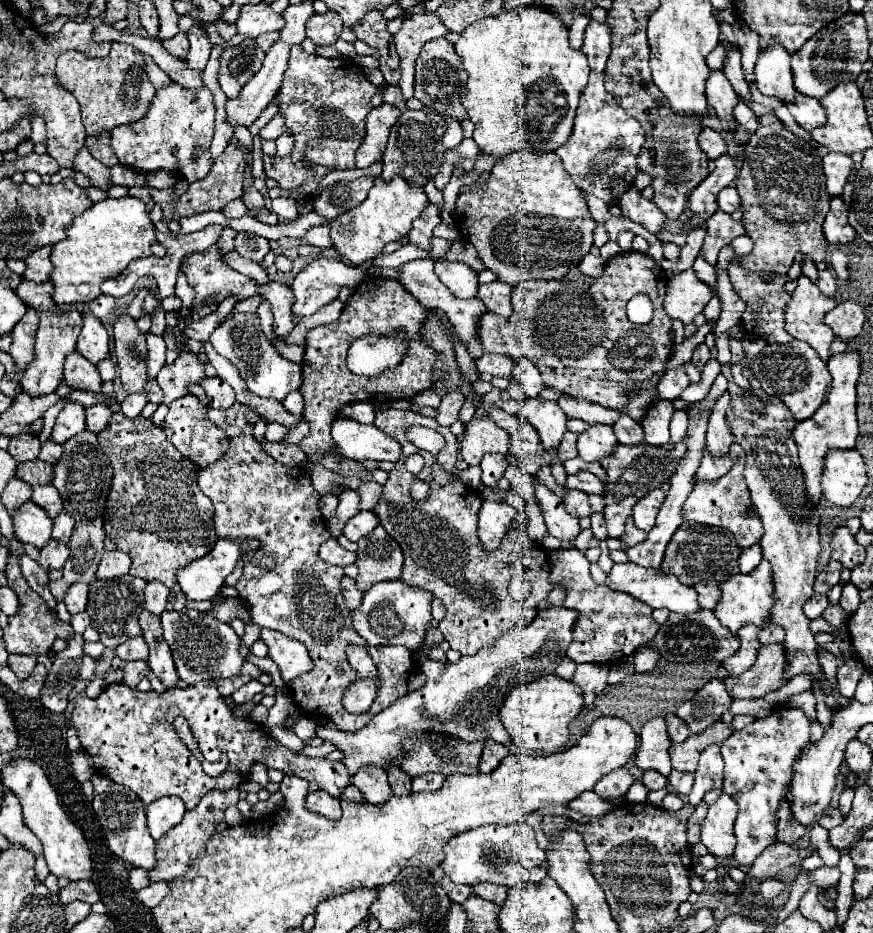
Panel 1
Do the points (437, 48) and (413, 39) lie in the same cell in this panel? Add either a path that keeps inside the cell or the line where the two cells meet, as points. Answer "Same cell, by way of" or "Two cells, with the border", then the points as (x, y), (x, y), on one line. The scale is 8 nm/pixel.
Two cells, with the border (414, 96), (413, 84), (416, 75), (416, 61), (424, 45), (432, 39), (445, 37)

